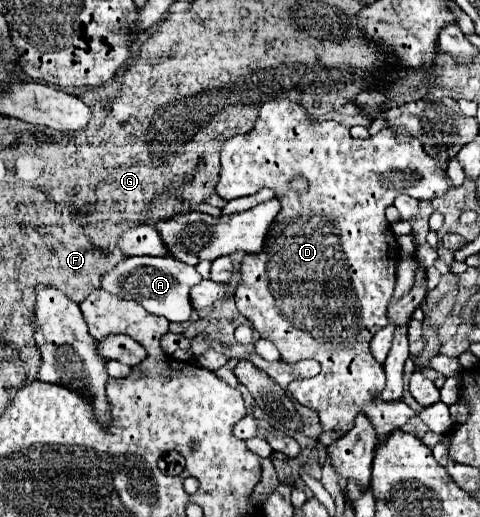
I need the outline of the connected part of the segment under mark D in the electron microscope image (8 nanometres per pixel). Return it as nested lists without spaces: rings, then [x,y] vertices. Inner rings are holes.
[[[279,98],[261,106],[251,132],[239,134],[223,144],[221,178],[215,192],[223,200],[233,200],[255,194],[263,186],[275,190],[281,210],[269,226],[263,250],[259,254],[245,254],[241,262],[241,280],[235,290],[237,310],[251,322],[261,338],[271,340],[279,348],[283,362],[295,364],[305,358],[321,362],[321,374],[294,380],[288,389],[299,404],[319,414],[323,432],[347,434],[355,426],[355,418],[365,414],[377,432],[377,444],[383,444],[393,430],[415,416],[405,402],[383,402],[379,398],[385,388],[385,372],[369,352],[371,338],[389,322],[387,304],[395,290],[395,266],[399,262],[399,246],[387,227],[391,225],[385,210],[399,194],[409,194],[419,200],[443,196],[449,188],[449,176],[423,152],[417,140],[401,144],[393,140],[393,132],[387,128],[367,140],[355,140],[339,122],[313,120],[301,104]],[[293,178],[305,178],[309,184],[307,190],[291,190],[289,182]]]

